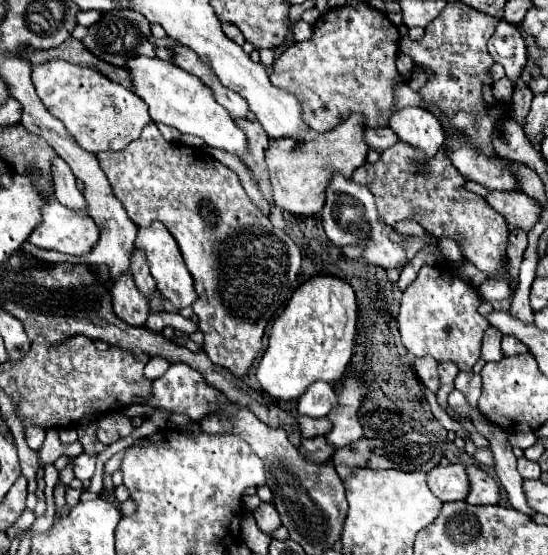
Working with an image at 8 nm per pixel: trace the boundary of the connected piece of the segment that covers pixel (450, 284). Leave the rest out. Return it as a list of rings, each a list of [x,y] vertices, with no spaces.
[[[425,265],[401,299],[397,315],[401,343],[415,357],[431,355],[439,363],[455,361],[461,371],[471,371],[481,357],[481,339],[489,327],[487,319],[477,313],[477,307],[479,295],[475,293],[475,287],[461,281],[451,269]]]

